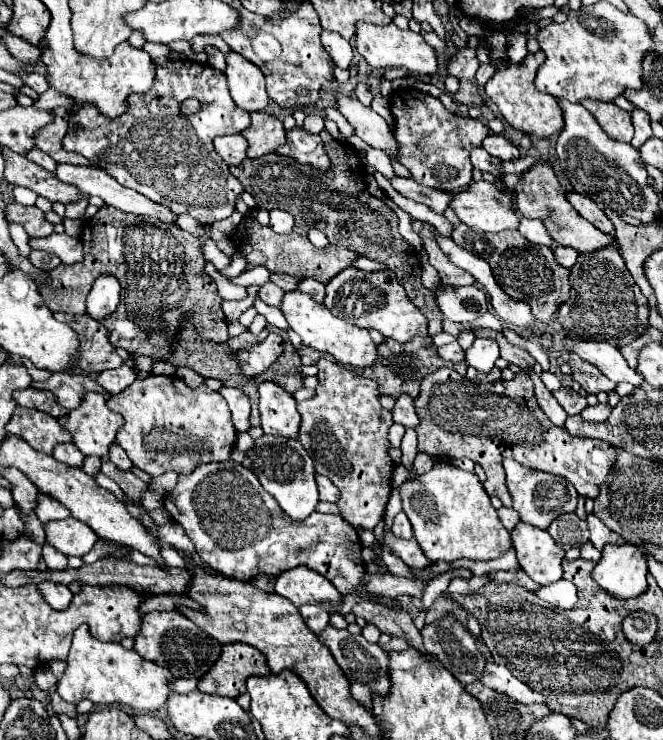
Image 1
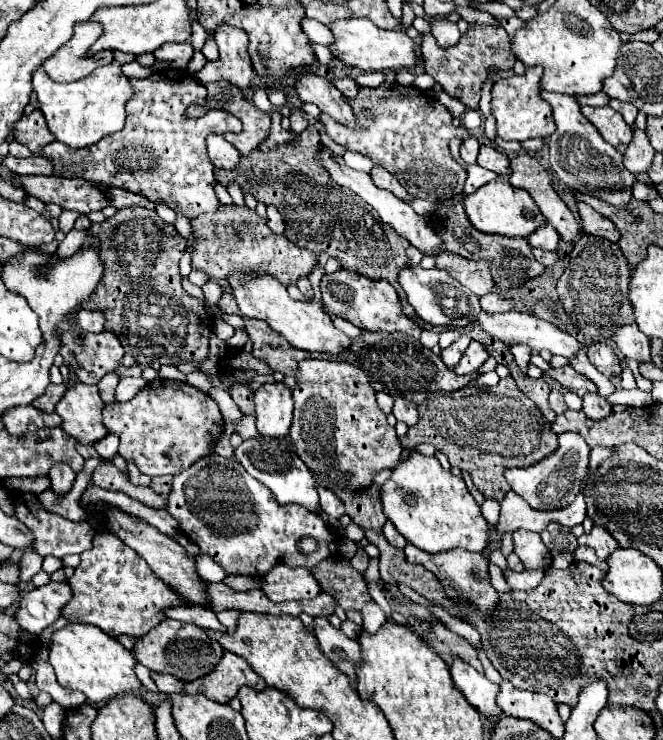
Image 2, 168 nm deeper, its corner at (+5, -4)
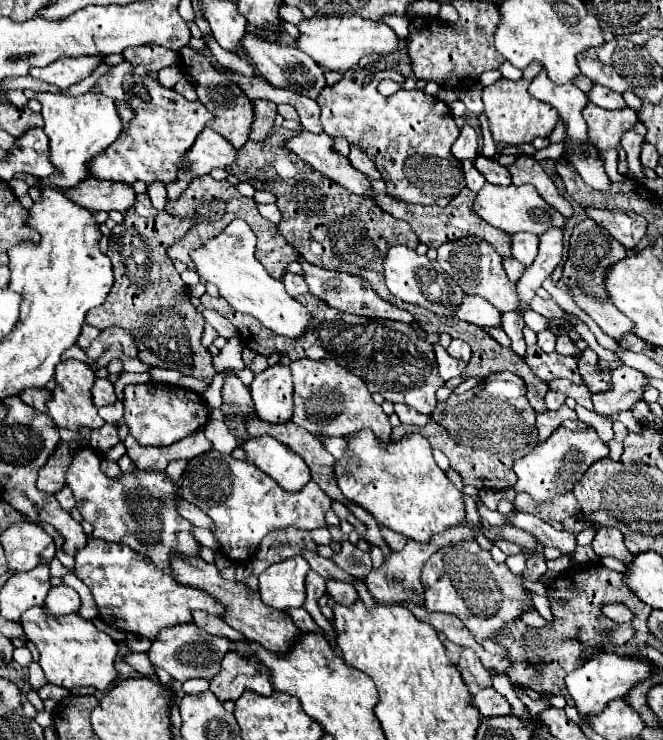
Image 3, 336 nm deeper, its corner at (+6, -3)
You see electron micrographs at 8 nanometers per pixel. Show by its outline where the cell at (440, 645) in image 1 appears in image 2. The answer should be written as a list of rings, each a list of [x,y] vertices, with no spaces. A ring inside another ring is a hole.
[[[452,658],[450,676],[454,688],[458,688],[468,702],[472,702],[472,706],[480,712],[482,718],[500,714],[500,708],[496,706],[498,686],[490,682],[486,676],[482,676],[480,672],[476,672],[476,668],[472,668],[462,658]]]

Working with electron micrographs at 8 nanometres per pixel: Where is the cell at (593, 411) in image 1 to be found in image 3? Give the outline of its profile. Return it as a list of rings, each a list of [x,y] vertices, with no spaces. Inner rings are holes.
[[[555,379],[555,381],[549,383],[549,387],[555,389],[555,391],[565,393],[567,397],[573,397],[577,401],[577,405],[583,405],[585,409],[591,409],[591,405],[593,405],[591,403],[591,393],[589,393],[589,389],[585,385],[575,385],[575,383],[567,381],[567,379]]]

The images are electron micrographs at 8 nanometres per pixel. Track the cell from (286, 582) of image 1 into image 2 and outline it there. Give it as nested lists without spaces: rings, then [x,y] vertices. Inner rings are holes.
[[[276,566],[268,578],[262,578],[262,590],[272,602],[286,602],[316,598],[322,586],[306,568],[288,570],[288,566]]]

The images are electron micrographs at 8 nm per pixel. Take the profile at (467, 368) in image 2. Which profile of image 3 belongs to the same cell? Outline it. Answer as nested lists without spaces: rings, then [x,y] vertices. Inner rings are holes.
[[[435,345],[435,361],[437,361],[437,369],[439,369],[439,377],[443,381],[449,381],[453,377],[459,377],[463,371],[463,361],[455,361],[451,359],[451,355],[447,353],[447,349],[443,349],[441,345]]]

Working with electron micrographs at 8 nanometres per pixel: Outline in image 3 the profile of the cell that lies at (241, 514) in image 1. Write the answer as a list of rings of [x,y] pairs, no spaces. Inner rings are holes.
[[[219,451],[203,453],[187,463],[181,477],[181,495],[215,521],[213,535],[221,543],[221,553],[233,563],[247,563],[261,539],[275,529],[287,525],[305,531],[325,527],[325,513],[331,509],[331,499],[315,485],[315,481],[309,481],[299,491],[285,491],[255,465],[237,461]]]

